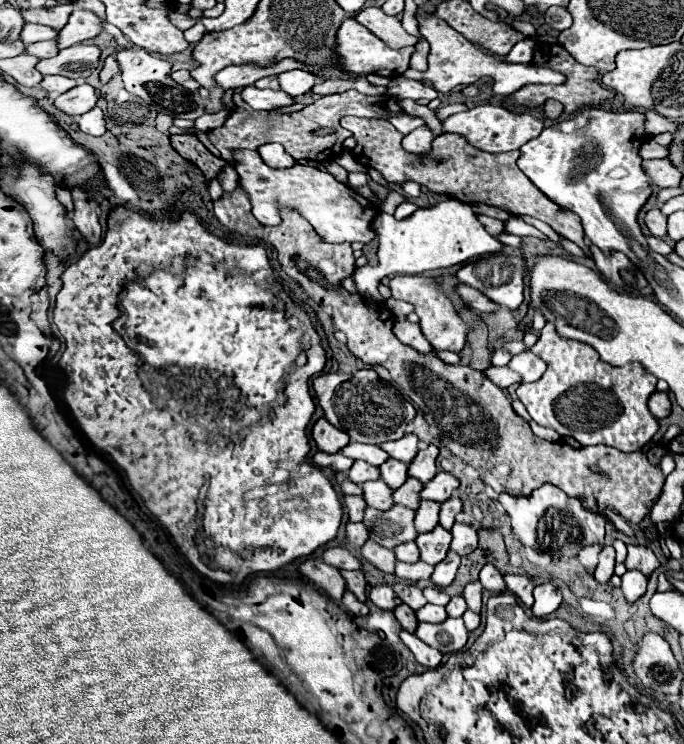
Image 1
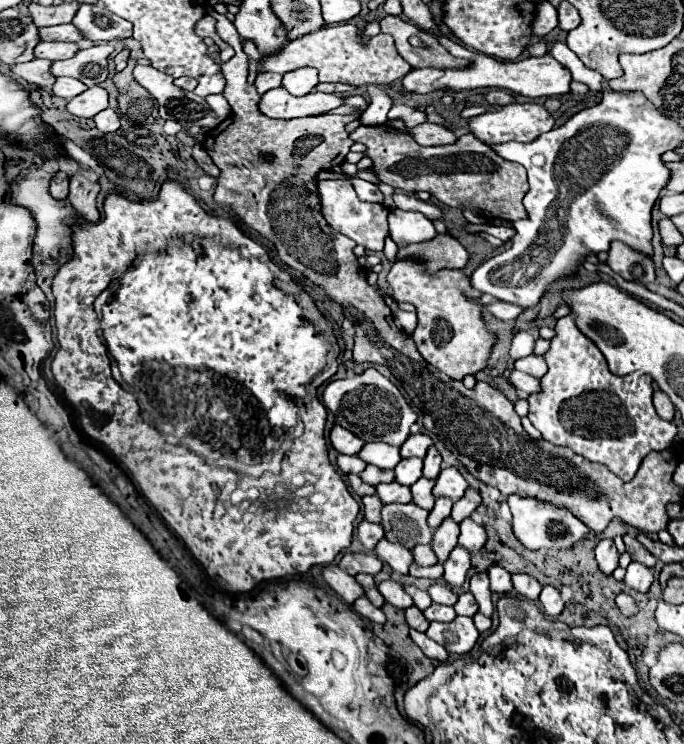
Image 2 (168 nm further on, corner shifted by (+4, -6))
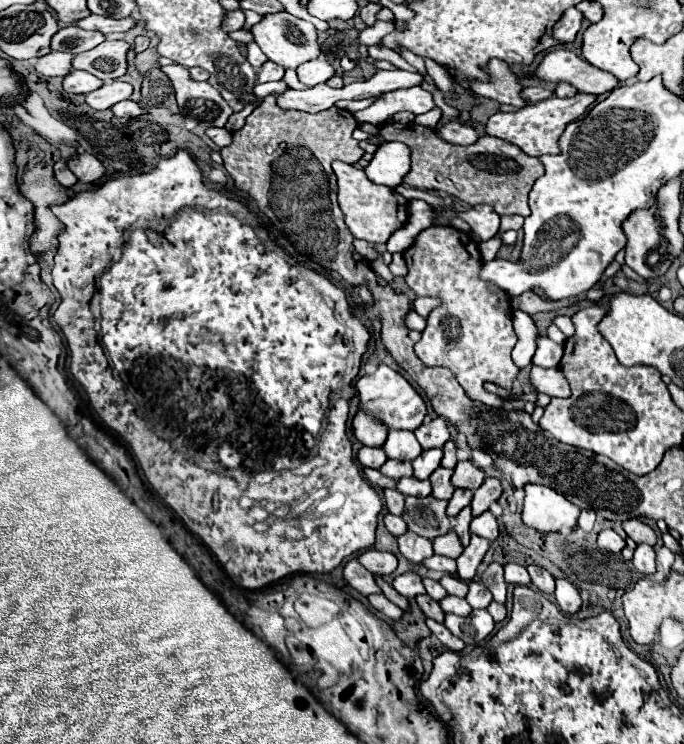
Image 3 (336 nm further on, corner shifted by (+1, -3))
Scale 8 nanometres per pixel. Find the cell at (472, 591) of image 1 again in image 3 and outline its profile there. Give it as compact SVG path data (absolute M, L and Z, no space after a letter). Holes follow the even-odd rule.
M492 562L486 572L482 574L482 582L488 586L488 590L492 592L494 600L504 604L506 602L506 580L504 580L504 568L502 564Z

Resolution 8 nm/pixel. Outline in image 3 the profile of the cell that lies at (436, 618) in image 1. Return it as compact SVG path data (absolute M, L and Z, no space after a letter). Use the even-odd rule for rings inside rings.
M446 596L440 600L440 606L446 614L458 614L458 616L470 616L472 608L470 604L464 600L464 598L458 598L458 596Z

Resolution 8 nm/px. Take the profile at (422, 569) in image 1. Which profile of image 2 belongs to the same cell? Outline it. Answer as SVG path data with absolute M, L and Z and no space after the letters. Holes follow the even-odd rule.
M437 563L437 565L431 565L431 567L419 567L419 565L411 565L409 567L409 575L413 577L427 577L427 579L439 579L443 575L443 565Z

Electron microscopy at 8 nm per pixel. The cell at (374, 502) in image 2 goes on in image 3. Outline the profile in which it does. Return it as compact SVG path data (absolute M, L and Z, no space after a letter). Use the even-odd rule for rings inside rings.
M384 490L384 498L386 498L386 506L388 506L388 512L390 514L402 514L402 508L404 508L404 500L406 496L398 490Z

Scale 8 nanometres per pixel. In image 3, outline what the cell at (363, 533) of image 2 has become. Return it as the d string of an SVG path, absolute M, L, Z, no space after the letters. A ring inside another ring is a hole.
M386 514L384 516L384 524L386 524L386 528L388 528L388 532L390 534L394 534L394 536L402 536L402 534L406 534L406 522L402 520L402 516L394 516L394 514Z

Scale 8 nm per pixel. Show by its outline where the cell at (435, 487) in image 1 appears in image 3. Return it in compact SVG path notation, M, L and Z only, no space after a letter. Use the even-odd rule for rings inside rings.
M470 460L466 462L458 462L458 466L454 468L454 476L452 476L452 484L456 488L468 488L468 490L476 490L480 488L480 484L484 482L486 474L476 468Z

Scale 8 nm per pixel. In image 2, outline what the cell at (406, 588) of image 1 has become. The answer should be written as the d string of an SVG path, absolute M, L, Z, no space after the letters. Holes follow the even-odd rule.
M405 585L405 589L407 589L407 593L411 595L413 605L415 605L415 607L419 607L421 611L425 611L425 609L431 605L431 597L427 595L427 591L421 591L421 589L413 587L413 585Z

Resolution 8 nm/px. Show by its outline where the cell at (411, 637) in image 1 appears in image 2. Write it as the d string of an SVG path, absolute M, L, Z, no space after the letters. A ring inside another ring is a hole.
M411 629L411 631L409 631L409 637L413 639L413 643L415 643L429 659L435 659L435 661L439 661L439 663L445 663L445 661L447 661L449 653L447 653L439 643L433 643L425 633L419 633L419 631Z

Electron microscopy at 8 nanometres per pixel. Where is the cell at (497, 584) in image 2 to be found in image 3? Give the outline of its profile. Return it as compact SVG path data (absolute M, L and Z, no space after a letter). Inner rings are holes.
M506 564L504 566L504 576L506 576L506 582L508 584L524 584L528 586L530 584L530 574L526 572L526 566L520 566L520 564Z

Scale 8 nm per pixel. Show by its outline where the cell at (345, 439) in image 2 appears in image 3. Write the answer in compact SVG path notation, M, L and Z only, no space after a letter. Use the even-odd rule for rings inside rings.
M358 412L352 420L354 436L364 444L364 446L382 446L388 436L388 428L380 422L374 420L374 416L366 412Z

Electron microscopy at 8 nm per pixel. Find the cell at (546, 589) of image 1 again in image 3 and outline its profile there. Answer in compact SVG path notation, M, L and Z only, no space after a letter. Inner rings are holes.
M556 580L554 598L556 598L560 610L568 612L568 614L576 614L580 610L580 606L582 606L580 592L568 580Z

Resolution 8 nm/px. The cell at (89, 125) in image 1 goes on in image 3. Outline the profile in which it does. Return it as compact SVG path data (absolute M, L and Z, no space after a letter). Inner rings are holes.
M124 100L124 102L114 104L112 106L112 112L114 112L114 116L138 116L138 114L144 114L146 108L142 108L134 100Z

